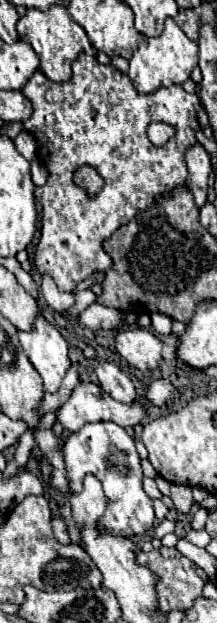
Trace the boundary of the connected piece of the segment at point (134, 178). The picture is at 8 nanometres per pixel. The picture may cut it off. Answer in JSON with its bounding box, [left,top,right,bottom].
[22,53,200,291]

